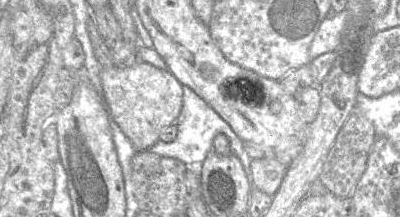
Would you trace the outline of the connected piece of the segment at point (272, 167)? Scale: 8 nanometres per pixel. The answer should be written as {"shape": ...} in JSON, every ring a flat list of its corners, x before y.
{"shape":[[275,157,250,161,250,178,253,187,273,196,279,189,287,167]]}

